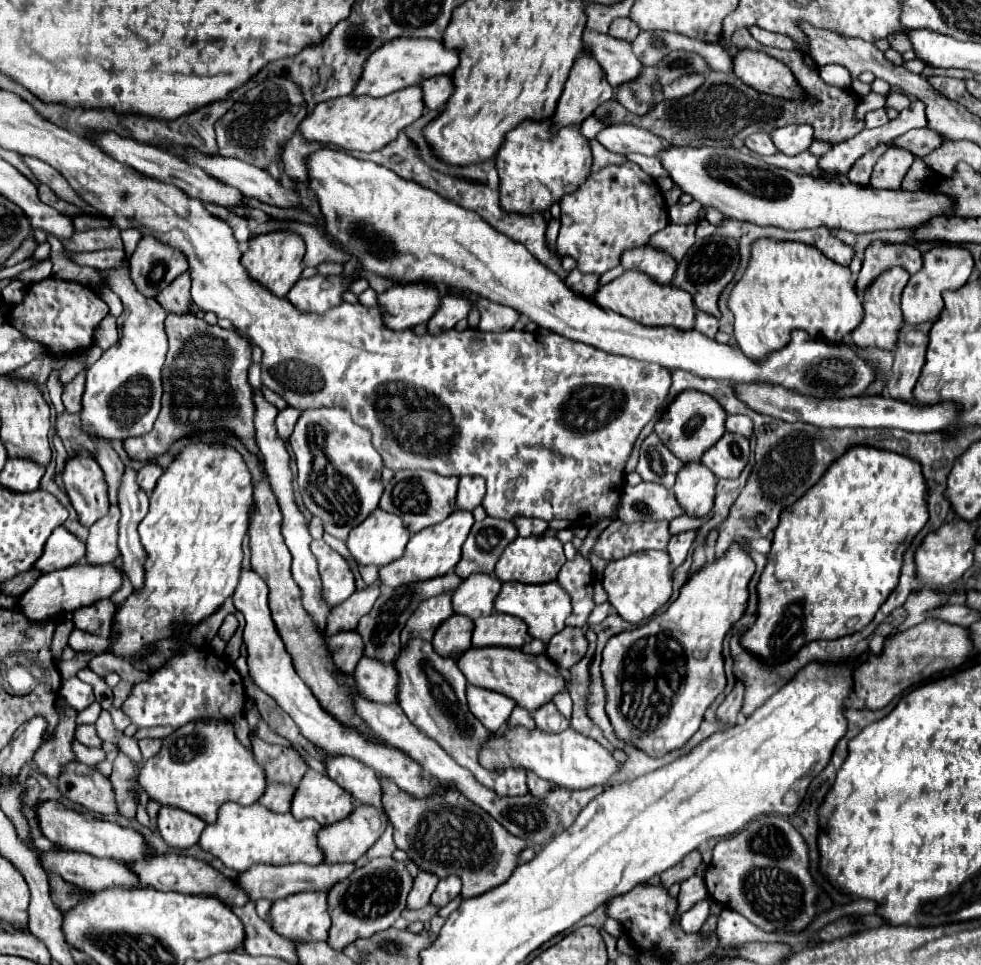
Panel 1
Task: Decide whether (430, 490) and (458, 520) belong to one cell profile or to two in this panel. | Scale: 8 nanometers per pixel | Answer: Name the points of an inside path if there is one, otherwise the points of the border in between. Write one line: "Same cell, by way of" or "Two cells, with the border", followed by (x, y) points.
Two cells, with the border (410, 536), (419, 533), (425, 527), (443, 522), (443, 519), (449, 517), (458, 508)

